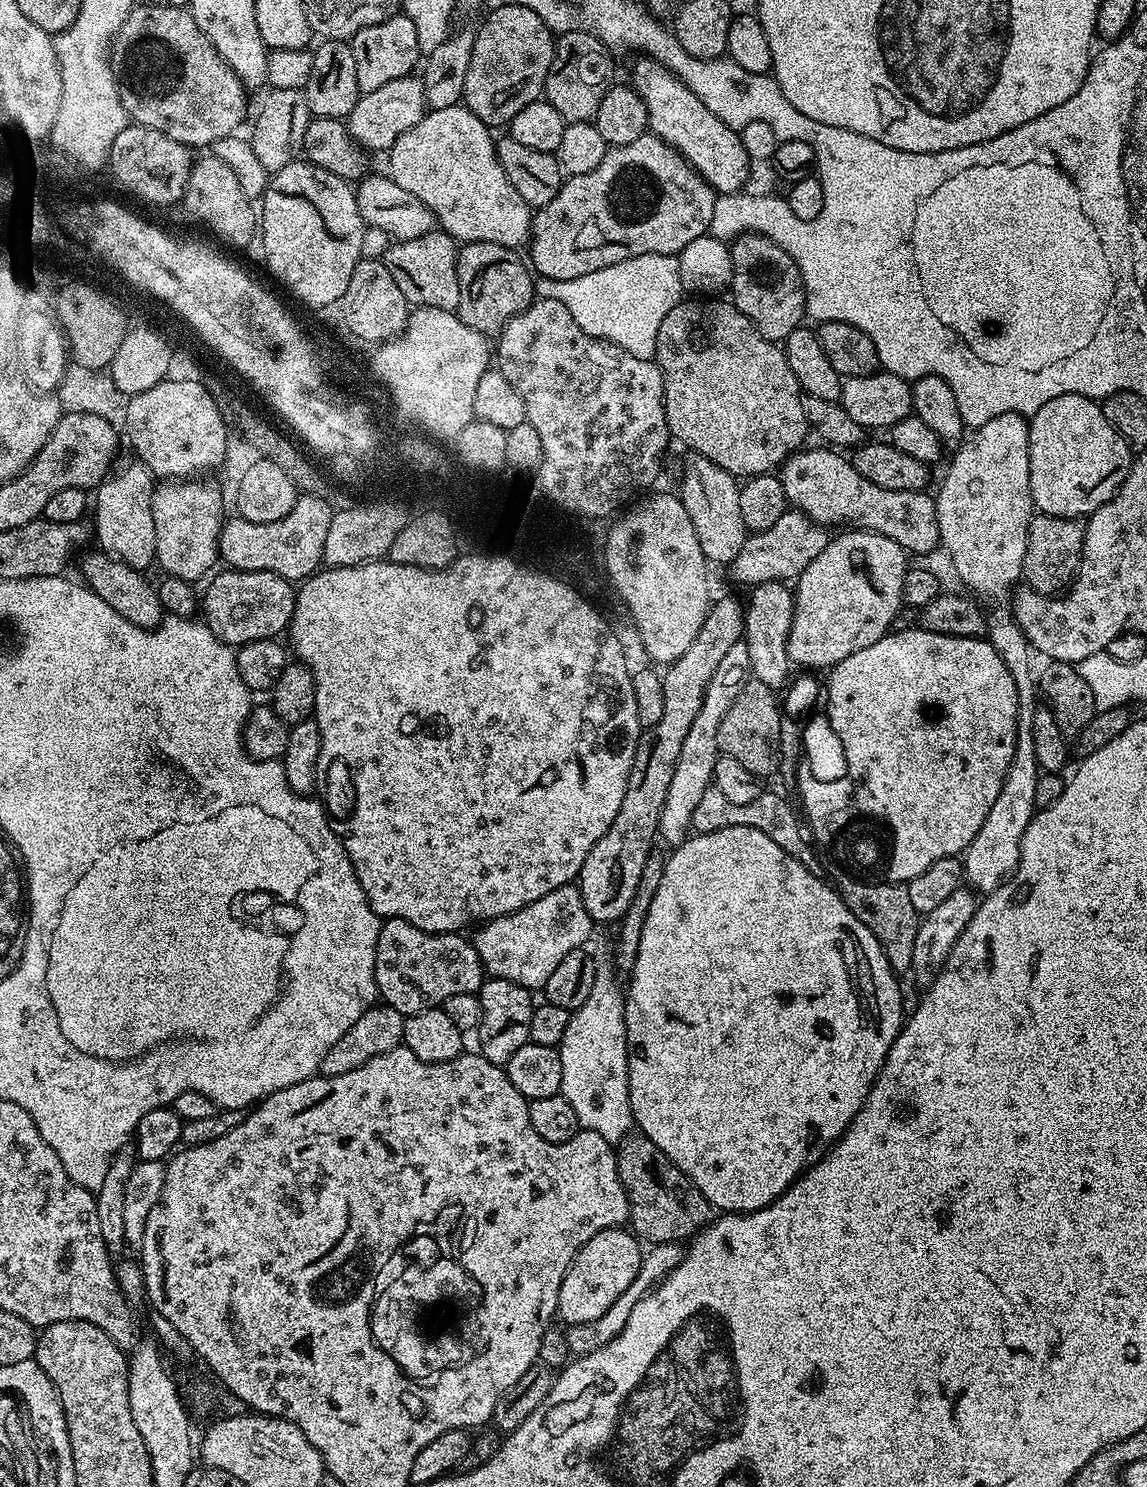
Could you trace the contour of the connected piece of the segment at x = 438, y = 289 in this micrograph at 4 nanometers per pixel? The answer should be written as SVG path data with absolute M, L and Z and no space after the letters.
M433 230L422 234L422 238L410 238L389 243L382 257L390 270L398 290L408 300L409 305L455 310L460 297L458 274L456 273L456 253L458 241L450 233Z

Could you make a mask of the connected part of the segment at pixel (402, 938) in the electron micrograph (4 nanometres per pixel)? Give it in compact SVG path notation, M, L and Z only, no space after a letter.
M402 918L385 919L378 930L378 950L374 958L374 978L379 999L403 1016L413 1016L422 1010L447 1005L447 1000L455 996L479 993L486 979L484 963L478 958L475 943L462 937L455 932L427 932Z

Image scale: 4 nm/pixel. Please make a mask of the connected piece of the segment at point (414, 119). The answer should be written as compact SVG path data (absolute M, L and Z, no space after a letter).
M419 75L394 78L394 82L386 82L386 86L378 86L378 90L361 95L346 118L348 133L369 153L384 154L391 150L398 138L402 138L402 134L406 134L406 130L410 130L410 126L418 126L418 122L422 122L427 108L424 81Z

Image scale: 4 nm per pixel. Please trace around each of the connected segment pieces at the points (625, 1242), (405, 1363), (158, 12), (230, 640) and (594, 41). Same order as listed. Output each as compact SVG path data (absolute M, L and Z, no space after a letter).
M627 1227L607 1228L594 1234L594 1238L590 1238L590 1242L576 1252L576 1261L569 1266L562 1282L558 1294L559 1319L564 1319L563 1323L571 1326L602 1318L602 1314L606 1314L606 1310L610 1310L614 1301L626 1291L626 1286L634 1282L641 1259L641 1241Z
M430 1258L430 1270L410 1270L406 1272L388 1292L378 1292L372 1310L372 1332L382 1350L394 1360L396 1370L414 1388L442 1394L444 1376L450 1372L466 1372L466 1366L474 1366L484 1358L486 1336L482 1324L482 1308L486 1300L484 1284L478 1274L474 1274L466 1264L450 1264L450 1258Z
M162 2L133 7L110 45L110 63L129 121L162 130L193 150L233 135L248 112L244 83L198 30L187 7L167 8Z
M262 570L223 571L217 571L207 581L208 589L204 594L202 592L203 623L221 642L239 646L255 640L270 640L287 633L296 601L293 581Z
M573 30L565 32L556 40L554 58L550 62L550 70L546 74L543 99L548 101L567 123L595 121L598 106L602 102L602 94L613 83L613 53L609 52L593 32Z

